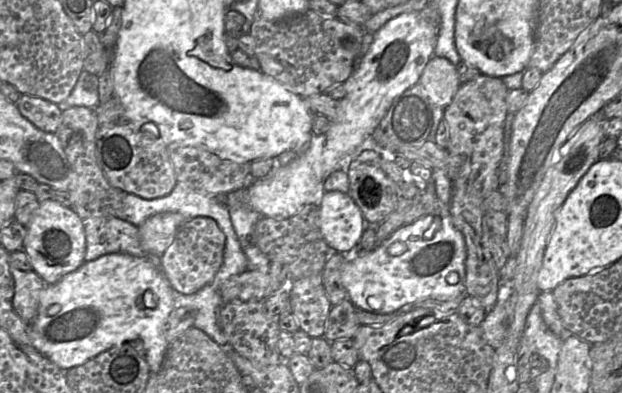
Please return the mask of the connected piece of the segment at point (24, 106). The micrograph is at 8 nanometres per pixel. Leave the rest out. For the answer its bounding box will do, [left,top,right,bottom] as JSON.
[16,94,63,133]

